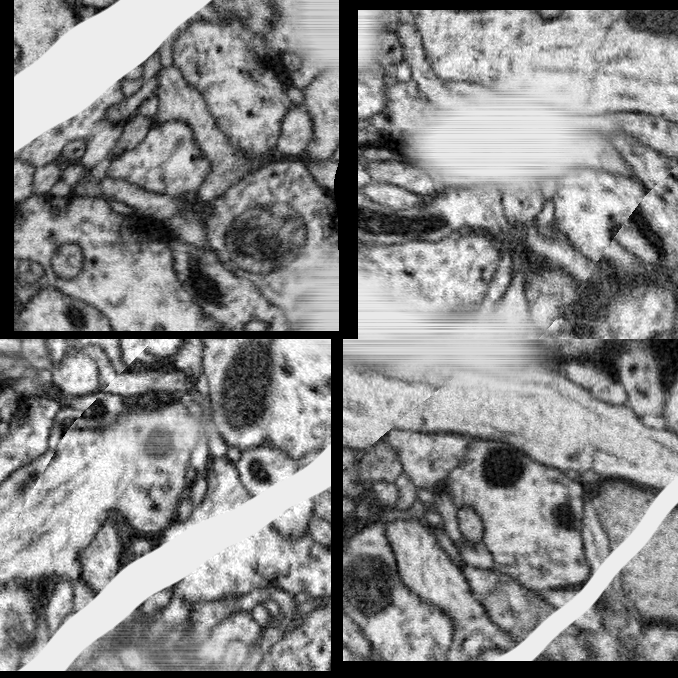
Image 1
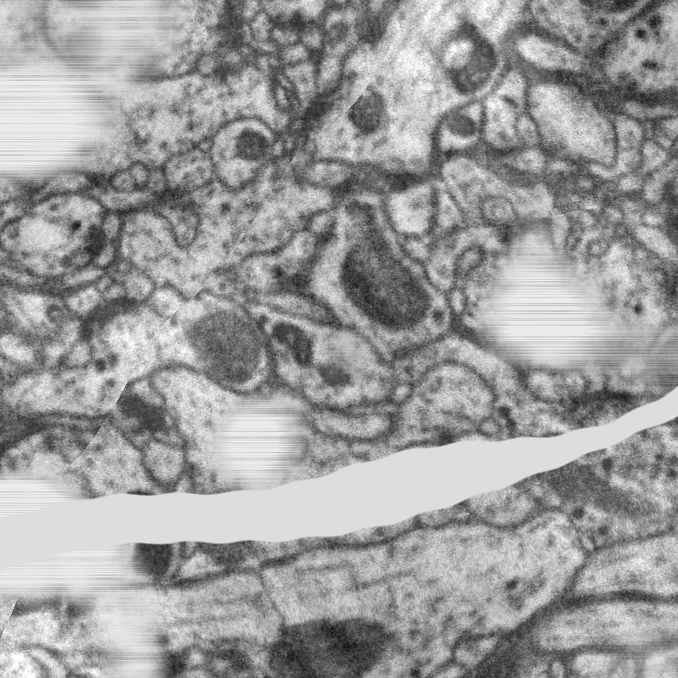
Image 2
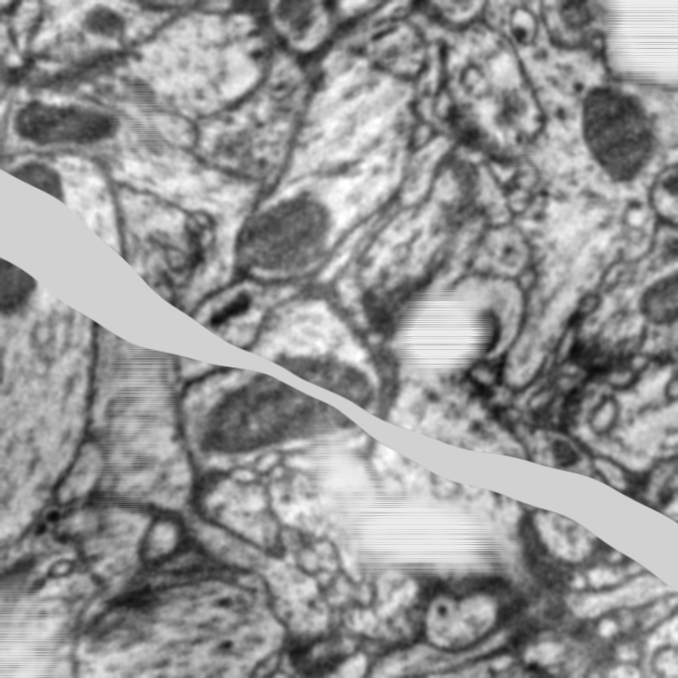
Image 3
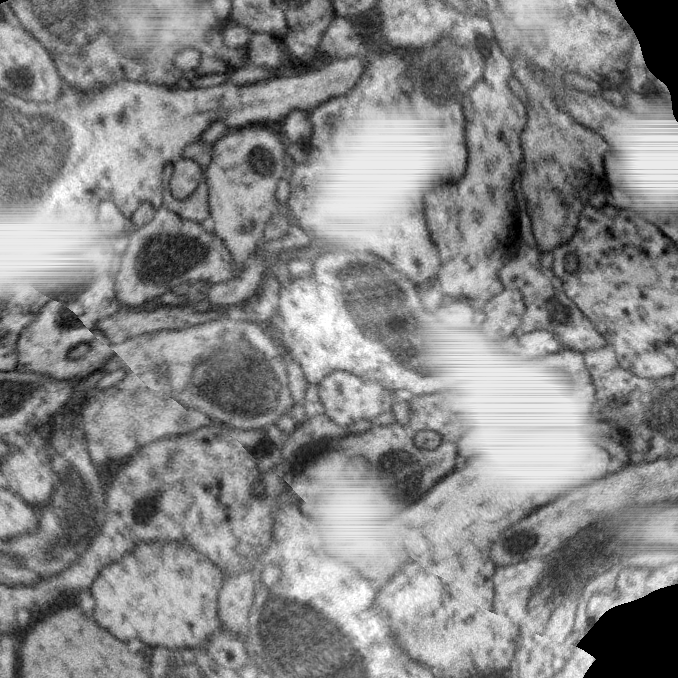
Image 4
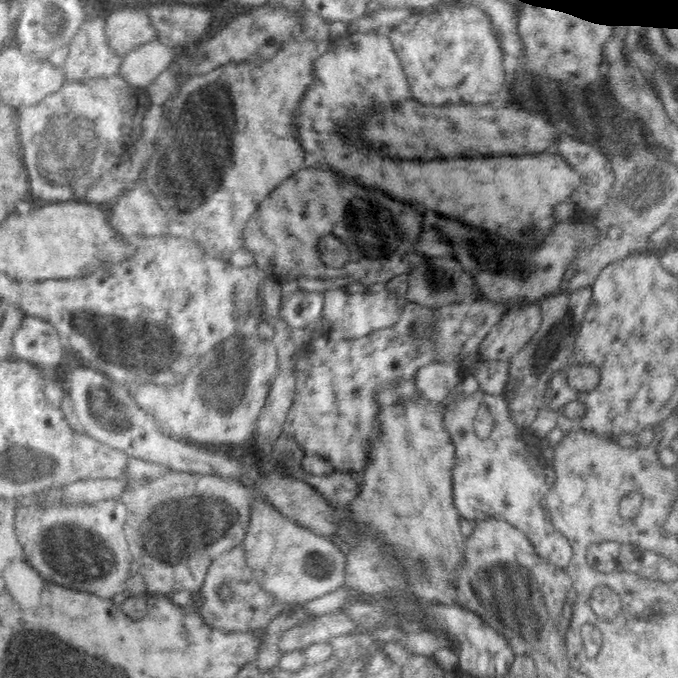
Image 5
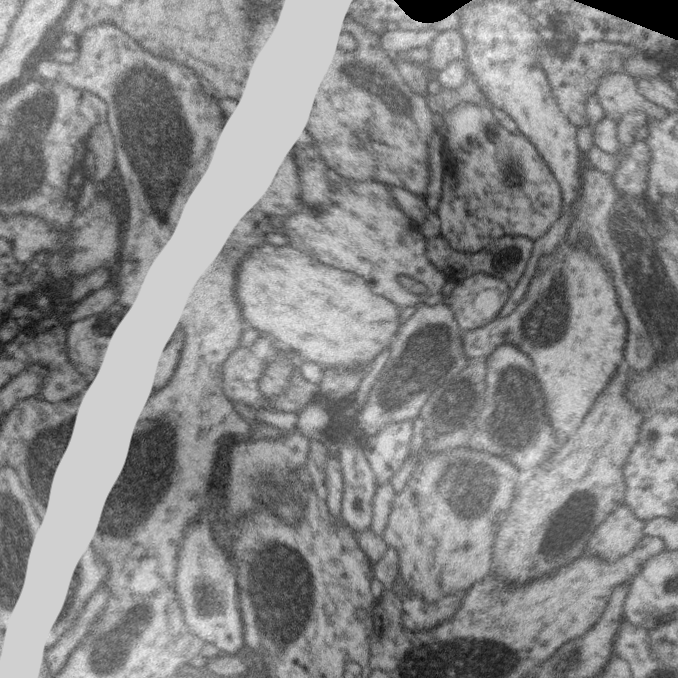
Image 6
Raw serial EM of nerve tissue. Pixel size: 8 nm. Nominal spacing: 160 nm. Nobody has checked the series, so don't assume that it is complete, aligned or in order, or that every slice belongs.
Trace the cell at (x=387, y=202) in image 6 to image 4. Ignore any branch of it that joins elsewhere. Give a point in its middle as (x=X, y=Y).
(x=475, y=231)

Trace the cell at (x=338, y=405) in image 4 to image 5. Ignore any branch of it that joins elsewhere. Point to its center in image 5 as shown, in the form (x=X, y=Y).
(x=345, y=316)

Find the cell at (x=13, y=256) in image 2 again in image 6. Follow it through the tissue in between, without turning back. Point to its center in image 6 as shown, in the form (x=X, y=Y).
(x=9, y=550)

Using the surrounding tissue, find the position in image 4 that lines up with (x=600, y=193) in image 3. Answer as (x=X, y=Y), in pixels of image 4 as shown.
(x=84, y=153)

